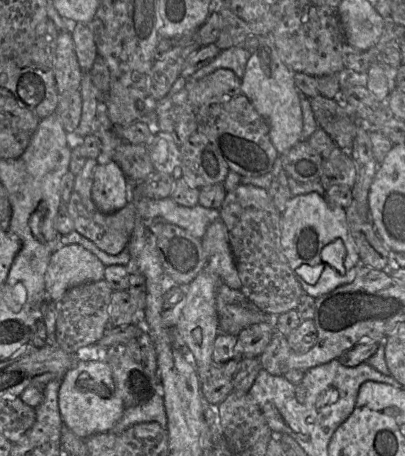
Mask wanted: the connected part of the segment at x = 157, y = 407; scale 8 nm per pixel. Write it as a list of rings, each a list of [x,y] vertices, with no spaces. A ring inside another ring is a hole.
[[[162,391],[156,393],[144,404],[126,407],[121,419],[107,432],[119,435],[129,427],[145,422],[156,422],[166,429],[167,415],[164,407]]]

